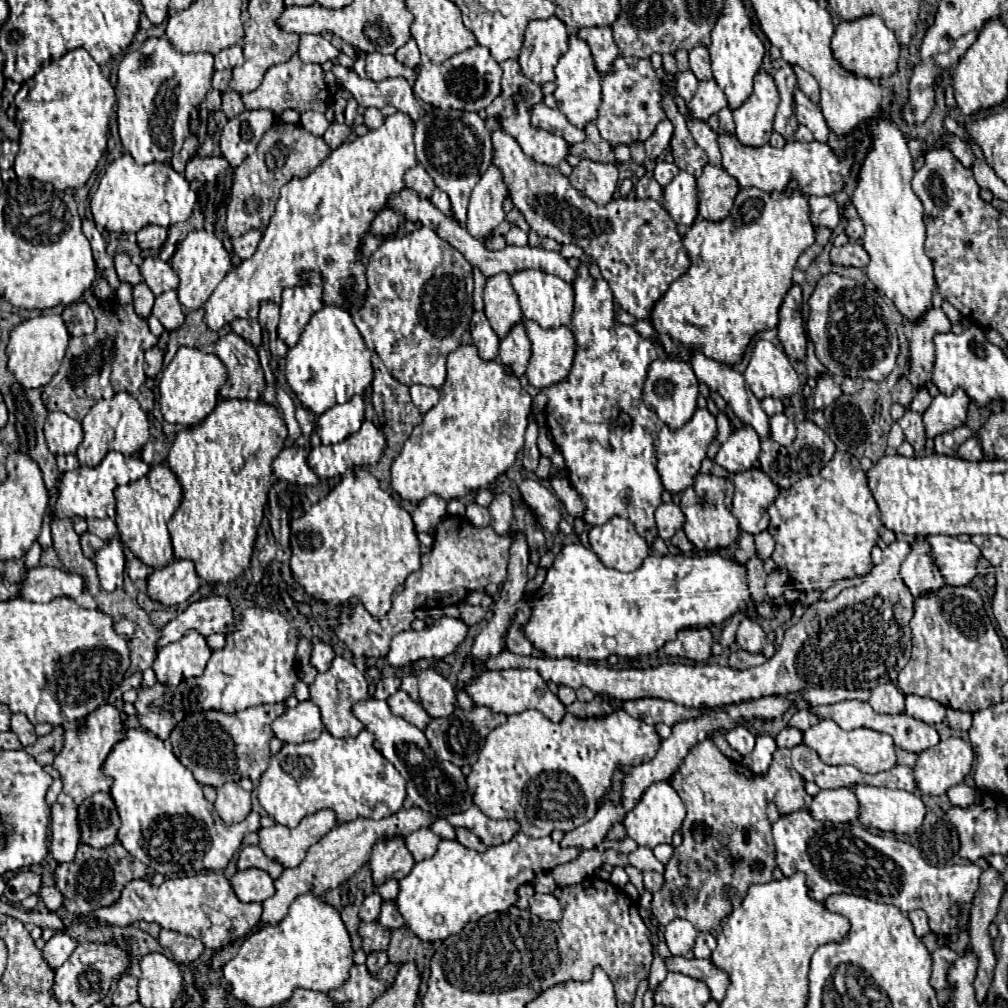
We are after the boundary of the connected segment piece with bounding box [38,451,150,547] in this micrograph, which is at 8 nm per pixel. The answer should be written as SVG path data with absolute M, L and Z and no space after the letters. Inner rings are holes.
M108 451L108 455L102 459L102 463L98 467L78 467L74 471L66 471L62 477L60 477L60 485L58 485L58 499L56 503L50 505L50 511L48 511L48 517L44 519L42 523L42 533L38 537L40 545L42 547L48 547L52 545L52 537L50 537L50 525L52 525L52 519L74 519L74 517L82 517L82 519L104 519L104 517L114 517L114 489L118 485L124 485L124 483L132 483L140 477L144 477L148 473L148 465L138 459L138 457L124 457L122 453L116 453L116 451Z

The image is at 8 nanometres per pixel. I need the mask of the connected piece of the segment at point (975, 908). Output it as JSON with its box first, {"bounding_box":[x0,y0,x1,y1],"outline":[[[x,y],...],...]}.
{"bounding_box":[970,865,1004,1003],"outline":[[[990,865],[988,869],[984,869],[982,873],[982,879],[980,879],[980,887],[974,895],[974,901],[972,901],[972,915],[970,915],[970,943],[972,943],[972,951],[978,955],[980,959],[980,965],[978,965],[978,975],[976,975],[976,981],[974,981],[974,989],[976,989],[976,1001],[978,1003],[984,1003],[984,997],[988,995],[988,989],[992,985],[992,977],[994,977],[994,967],[996,967],[996,957],[994,957],[994,949],[992,949],[992,939],[988,935],[988,925],[994,921],[996,917],[996,911],[998,911],[998,903],[1000,903],[1000,897],[1002,897],[1002,891],[1004,891],[1004,879],[1002,875]]]}

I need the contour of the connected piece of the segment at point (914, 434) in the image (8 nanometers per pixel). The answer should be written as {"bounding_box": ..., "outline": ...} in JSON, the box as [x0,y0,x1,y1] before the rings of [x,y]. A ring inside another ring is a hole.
{"bounding_box":[898,409,926,453],"outline":[[[906,409],[904,417],[902,417],[898,423],[900,423],[900,427],[904,429],[904,437],[906,437],[906,441],[910,441],[912,447],[920,453],[920,451],[924,449],[924,441],[926,441],[924,423],[922,423],[922,413]]]}

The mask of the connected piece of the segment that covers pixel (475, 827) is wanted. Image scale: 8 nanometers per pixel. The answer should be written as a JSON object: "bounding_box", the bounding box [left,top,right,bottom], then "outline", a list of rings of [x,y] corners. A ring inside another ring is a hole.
{"bounding_box":[446,805,520,845],"outline":[[[472,805],[468,811],[464,813],[456,813],[456,815],[448,815],[446,817],[454,827],[466,827],[470,829],[474,835],[478,835],[482,839],[484,845],[502,845],[508,843],[518,831],[520,825],[518,821],[512,819],[502,819],[502,821],[494,821],[490,817],[486,817],[480,807]]]}

